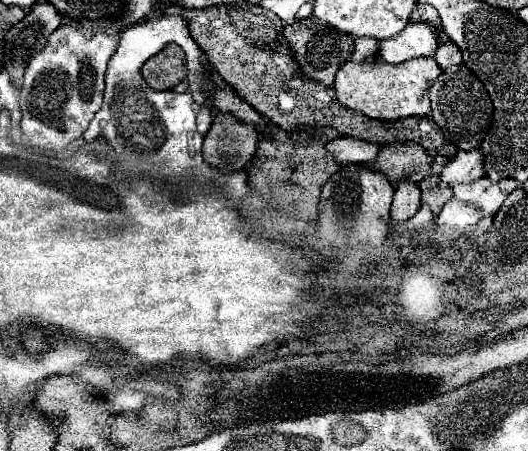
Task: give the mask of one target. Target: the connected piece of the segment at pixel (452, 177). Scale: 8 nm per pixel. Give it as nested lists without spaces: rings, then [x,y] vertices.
[[[479,149],[473,151],[459,151],[441,171],[439,183],[443,185],[455,185],[455,183],[467,183],[471,185],[483,177],[483,153]]]

